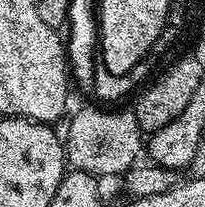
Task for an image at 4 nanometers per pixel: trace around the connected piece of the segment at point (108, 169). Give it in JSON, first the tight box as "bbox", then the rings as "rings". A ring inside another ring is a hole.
{"bbox":[65,109,145,175],"rings":[[[103,109],[100,113],[75,117],[68,123],[67,137],[65,133],[65,161],[71,169],[80,169],[92,175],[123,175],[140,160],[139,149],[141,153],[144,145],[145,134],[139,128],[134,112],[110,113],[109,110]]]}

